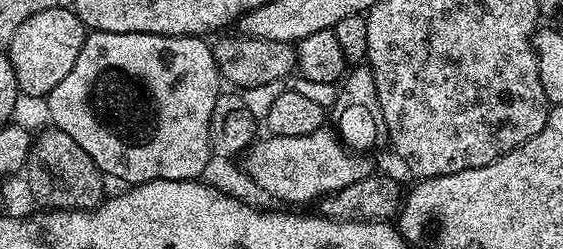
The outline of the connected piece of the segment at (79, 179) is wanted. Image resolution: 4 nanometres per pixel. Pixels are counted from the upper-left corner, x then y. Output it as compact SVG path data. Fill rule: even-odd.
M50 126L32 142L25 166L25 178L38 204L48 210L77 209L90 211L105 199L105 175L89 158L88 153L58 126Z

